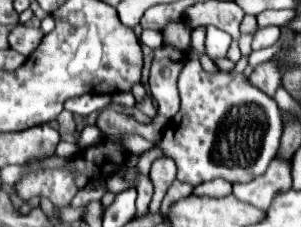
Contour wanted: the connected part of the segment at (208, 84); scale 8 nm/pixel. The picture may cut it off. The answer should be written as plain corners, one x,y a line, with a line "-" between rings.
206,28
192,30
192,50
178,76
182,106
180,112
168,122
162,138
150,142
138,134
122,134
118,136
118,142
128,154
136,154
136,150
160,148
164,156
176,162
176,178
192,186
216,178
224,178
230,184
248,182
266,172
268,162
272,162
280,146
280,110
276,102
254,88
244,74
206,74
200,66
200,56
204,54
204,36

